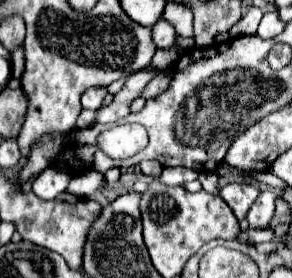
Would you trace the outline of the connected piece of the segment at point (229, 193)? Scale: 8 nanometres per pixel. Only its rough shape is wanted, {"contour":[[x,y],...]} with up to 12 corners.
{"contour":[[235,182],[221,188],[221,198],[237,220],[257,200],[259,188]]}

